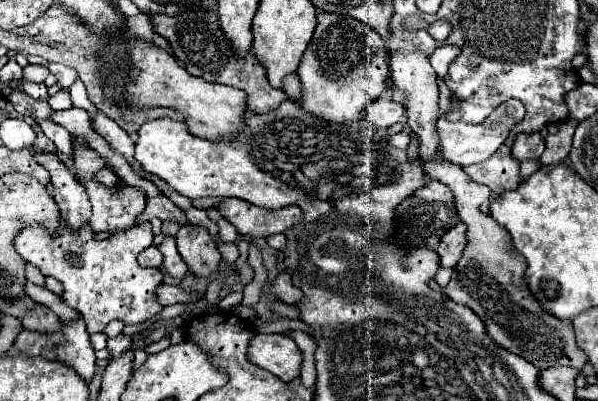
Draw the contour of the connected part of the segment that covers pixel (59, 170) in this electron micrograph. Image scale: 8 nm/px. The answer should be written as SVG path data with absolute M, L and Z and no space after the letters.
M30 151L34 159L48 169L52 183L52 197L60 209L60 217L74 229L90 221L90 201L86 189L74 179L72 171L62 163L58 153Z

